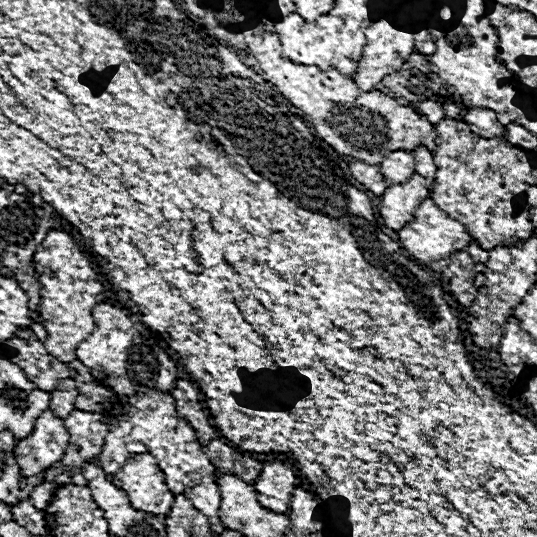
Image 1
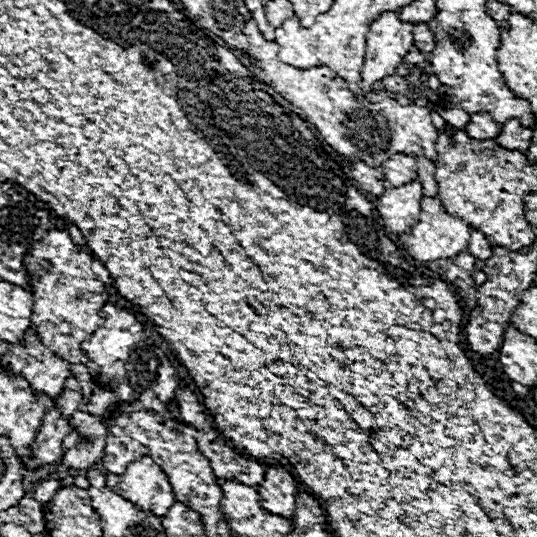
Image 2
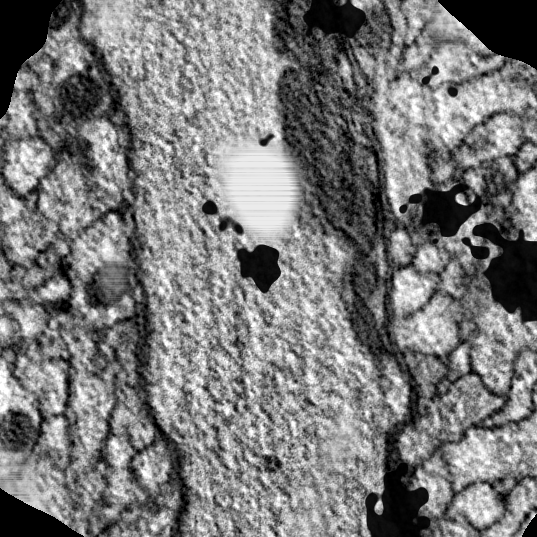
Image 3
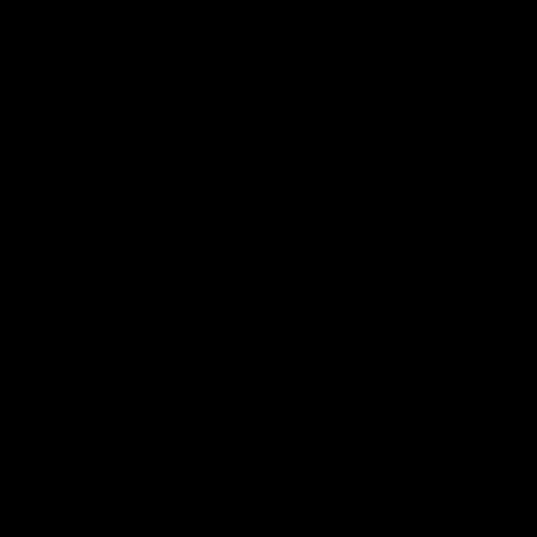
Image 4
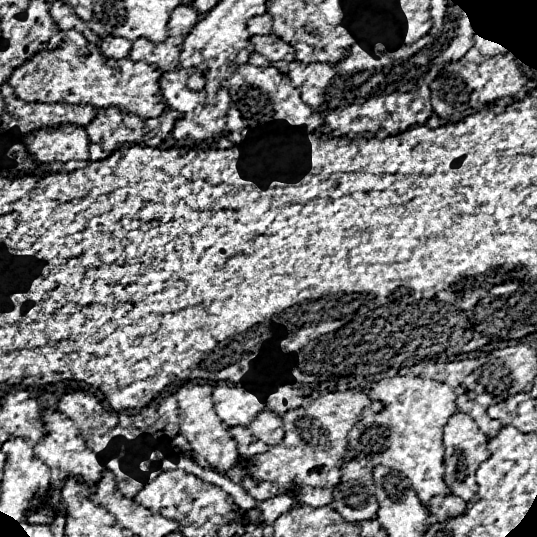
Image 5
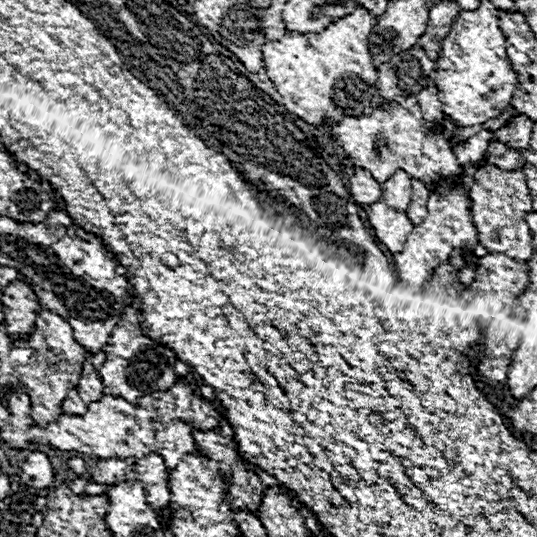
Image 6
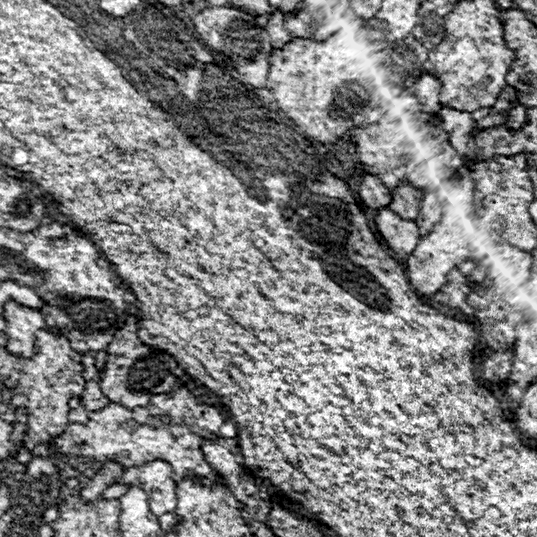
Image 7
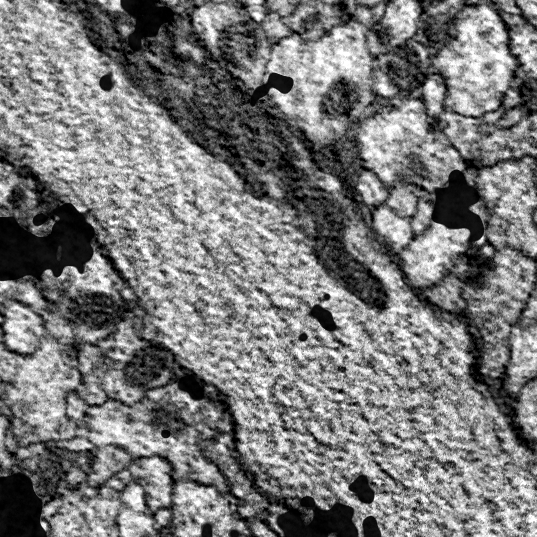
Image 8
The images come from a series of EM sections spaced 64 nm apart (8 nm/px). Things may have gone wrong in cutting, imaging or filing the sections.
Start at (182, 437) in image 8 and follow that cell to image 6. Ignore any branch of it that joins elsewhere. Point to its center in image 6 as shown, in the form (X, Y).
(119, 430)

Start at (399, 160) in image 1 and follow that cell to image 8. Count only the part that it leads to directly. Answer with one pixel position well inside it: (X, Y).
(404, 203)

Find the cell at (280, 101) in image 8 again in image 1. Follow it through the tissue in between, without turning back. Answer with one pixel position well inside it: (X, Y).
(336, 42)

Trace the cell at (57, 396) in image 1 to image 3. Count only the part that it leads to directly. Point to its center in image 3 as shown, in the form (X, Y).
(40, 272)

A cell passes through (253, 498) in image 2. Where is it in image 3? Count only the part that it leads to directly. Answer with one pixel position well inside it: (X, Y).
(123, 492)

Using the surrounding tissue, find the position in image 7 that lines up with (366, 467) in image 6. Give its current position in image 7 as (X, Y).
(370, 466)

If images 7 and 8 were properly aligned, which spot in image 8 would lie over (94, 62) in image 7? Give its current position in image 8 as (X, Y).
(90, 57)

